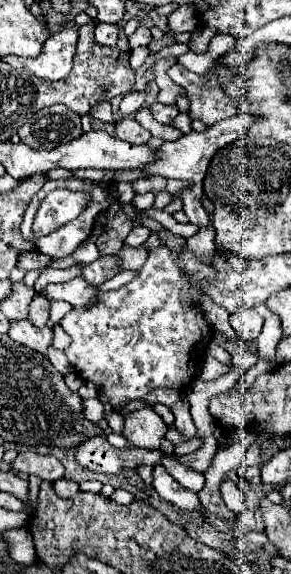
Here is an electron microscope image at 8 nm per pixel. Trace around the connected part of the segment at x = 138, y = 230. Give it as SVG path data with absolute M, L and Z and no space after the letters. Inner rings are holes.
M137 224L137 226L133 226L133 230L129 232L129 236L125 238L125 244L127 244L127 246L143 246L145 240L149 238L149 234L151 234L149 228Z

